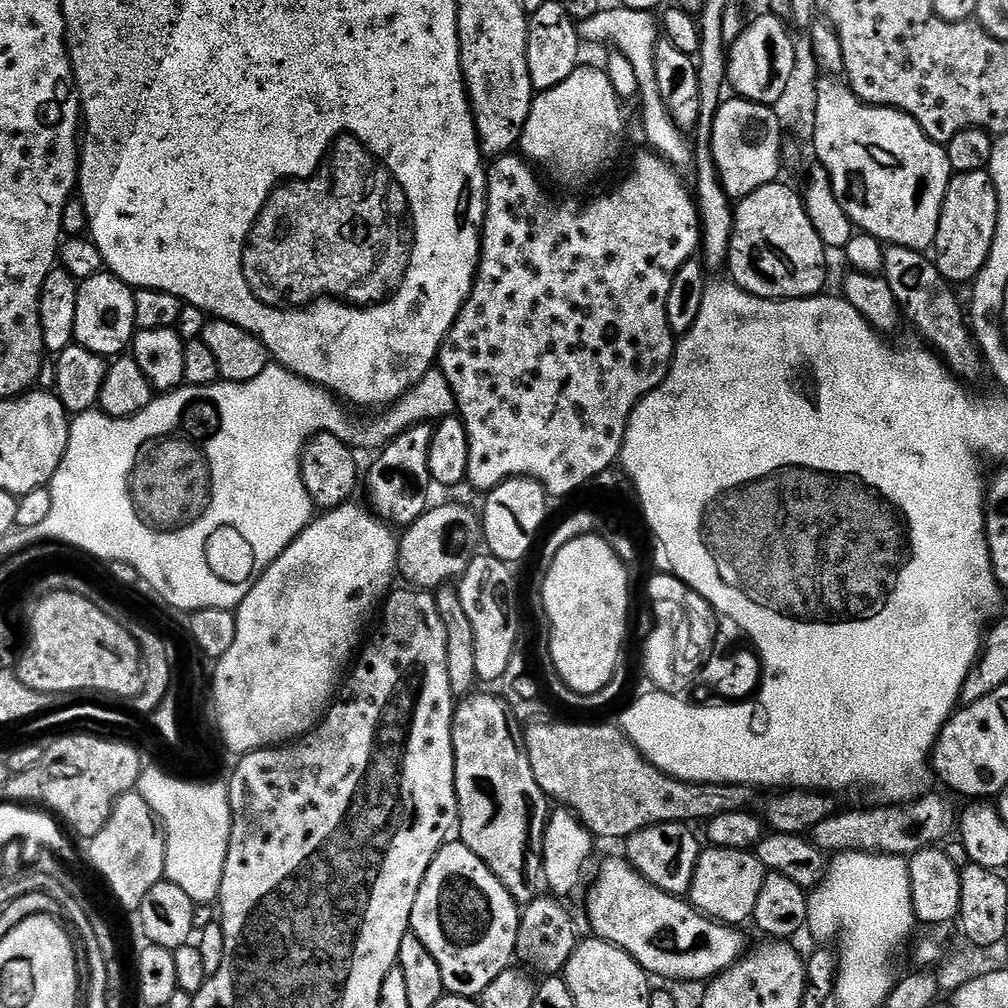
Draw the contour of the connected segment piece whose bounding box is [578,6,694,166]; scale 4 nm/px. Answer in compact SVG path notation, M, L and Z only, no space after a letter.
M623 6L605 7L598 15L579 21L578 27L581 41L612 44L608 46L621 52L629 60L634 74L638 77L640 124L644 127L645 138L648 139L647 147L673 166L691 165L694 160L693 141L690 142L684 137L687 136L685 129L676 125L674 118L666 110L666 102L662 102L662 94L658 91L658 73L654 70L654 54L656 42L661 39L662 32L658 27L657 17L651 12L630 10Z

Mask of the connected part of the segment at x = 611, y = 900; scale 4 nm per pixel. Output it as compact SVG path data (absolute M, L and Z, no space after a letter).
M627 859L608 860L600 868L596 881L587 889L588 920L599 939L610 942L622 950L626 950L649 977L661 976L664 980L701 980L707 982L719 976L731 964L736 963L746 951L744 936L739 927L721 924L693 908L687 899L671 896L654 886L638 870L628 863Z

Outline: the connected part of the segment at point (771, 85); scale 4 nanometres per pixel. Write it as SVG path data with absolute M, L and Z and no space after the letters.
M764 12L743 27L728 53L729 85L741 99L773 107L791 89L796 72L796 46L783 17Z

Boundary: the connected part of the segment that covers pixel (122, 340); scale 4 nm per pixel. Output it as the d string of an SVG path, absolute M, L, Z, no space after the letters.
M107 270L79 281L78 310L74 310L75 343L99 356L115 358L129 351L137 331L133 289Z

